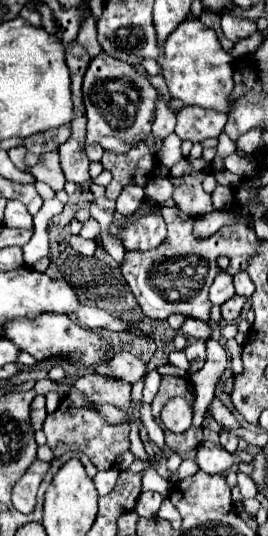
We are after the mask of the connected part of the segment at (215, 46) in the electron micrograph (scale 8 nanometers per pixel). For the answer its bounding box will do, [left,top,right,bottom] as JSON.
[160,20,232,112]

